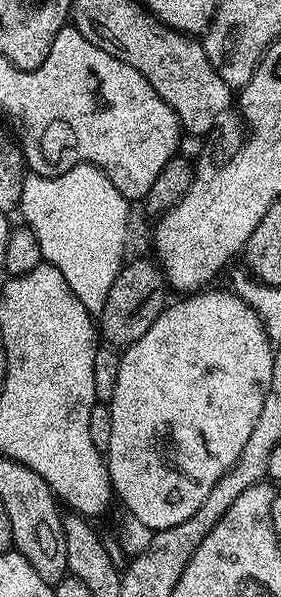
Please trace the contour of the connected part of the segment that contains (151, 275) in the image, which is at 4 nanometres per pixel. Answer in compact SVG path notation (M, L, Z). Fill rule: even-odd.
M138 257L135 261L127 260L116 275L116 283L112 283L112 291L108 291L108 303L104 303L104 311L100 314L100 337L101 340L102 337L106 340L103 342L107 346L135 345L166 308L167 275L163 266L157 260L154 261L149 261L146 257Z

